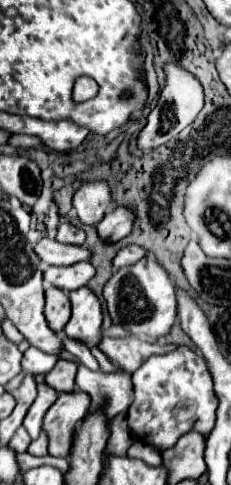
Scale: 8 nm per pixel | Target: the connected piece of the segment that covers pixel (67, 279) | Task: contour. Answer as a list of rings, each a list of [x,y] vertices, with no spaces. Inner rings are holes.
[[[81,261],[69,267],[45,267],[43,271],[43,279],[53,287],[63,289],[65,293],[85,287],[93,275],[95,275],[95,269],[89,261]]]

